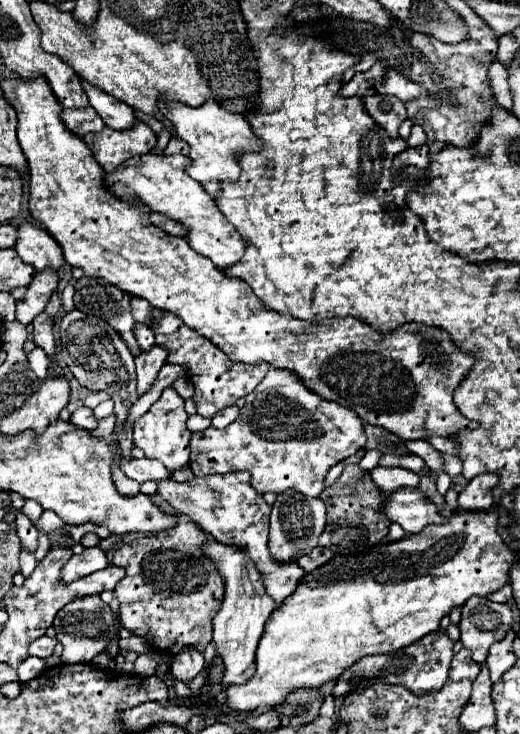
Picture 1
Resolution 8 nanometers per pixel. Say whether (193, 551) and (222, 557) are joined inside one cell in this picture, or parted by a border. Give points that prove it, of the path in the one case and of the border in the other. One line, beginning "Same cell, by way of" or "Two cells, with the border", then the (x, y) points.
Two cells, with the border (209, 535), (208, 540), (205, 542), (204, 552), (217, 566), (220, 576), (225, 578), (225, 598), (213, 619), (212, 636)

